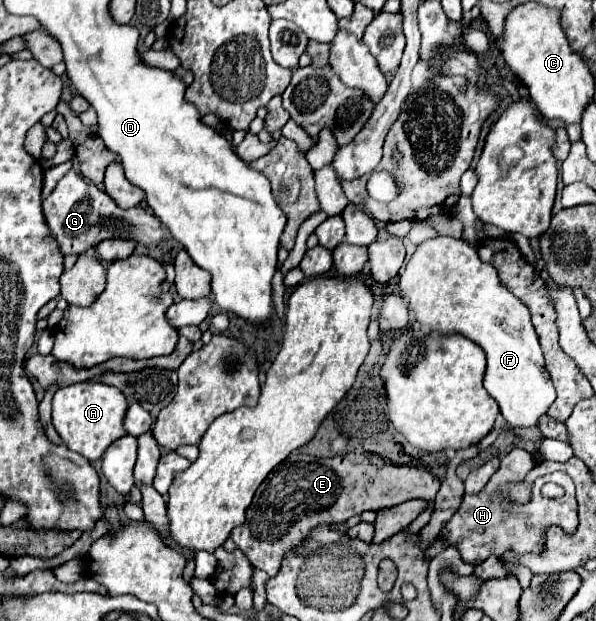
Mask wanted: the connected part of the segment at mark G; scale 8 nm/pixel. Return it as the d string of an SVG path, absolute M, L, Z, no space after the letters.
M70 169L54 187L54 191L44 199L44 217L56 237L64 255L84 253L86 249L98 245L104 239L132 239L144 245L154 245L164 237L160 221L150 215L144 207L120 209L102 189L80 177L76 169Z

